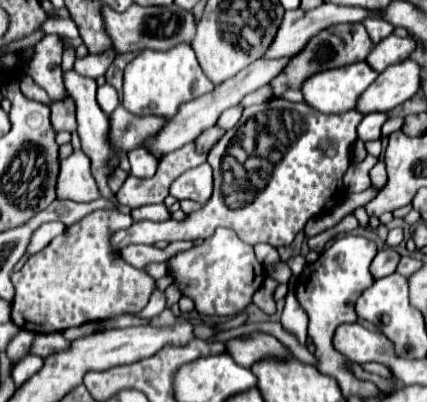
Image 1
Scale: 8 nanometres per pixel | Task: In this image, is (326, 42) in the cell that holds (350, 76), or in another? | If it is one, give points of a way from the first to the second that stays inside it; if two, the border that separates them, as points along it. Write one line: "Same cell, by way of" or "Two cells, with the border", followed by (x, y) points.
Two cells, with the border (300, 90), (306, 79), (309, 79), (312, 75), (319, 74), (322, 71), (335, 70), (338, 67), (350, 66), (350, 63), (365, 62)

